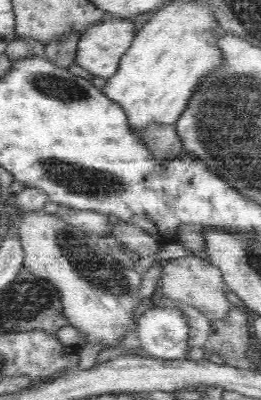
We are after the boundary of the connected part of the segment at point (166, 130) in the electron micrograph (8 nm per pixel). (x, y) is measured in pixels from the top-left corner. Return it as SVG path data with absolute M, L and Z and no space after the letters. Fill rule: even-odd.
M151 124L144 133L140 133L146 145L149 145L152 154L155 157L163 157L163 159L176 159L177 154L182 148L182 143L176 134L174 125Z

